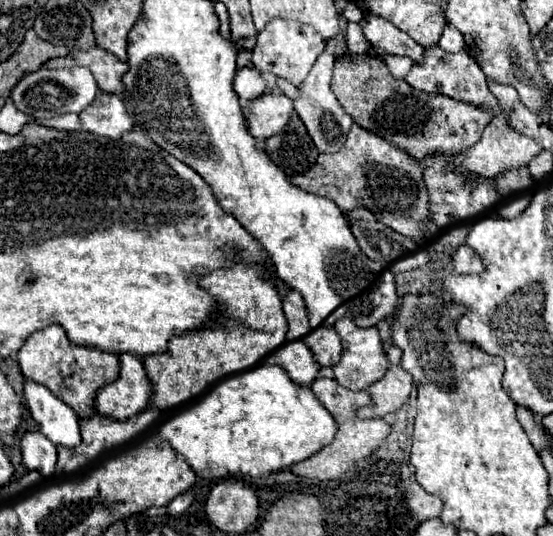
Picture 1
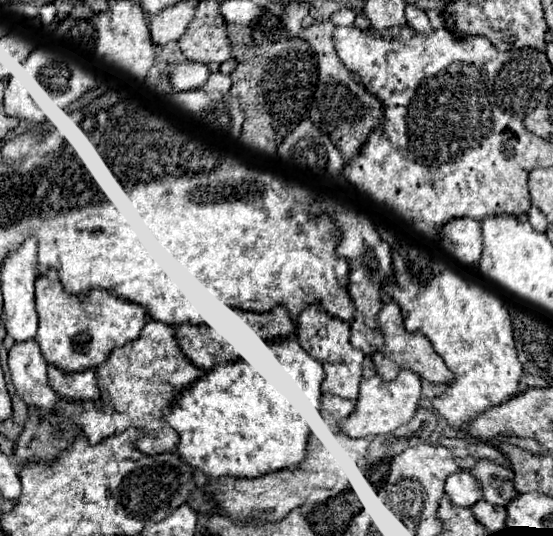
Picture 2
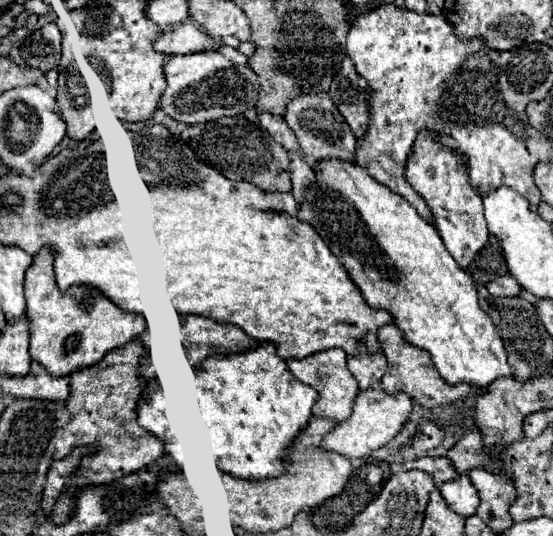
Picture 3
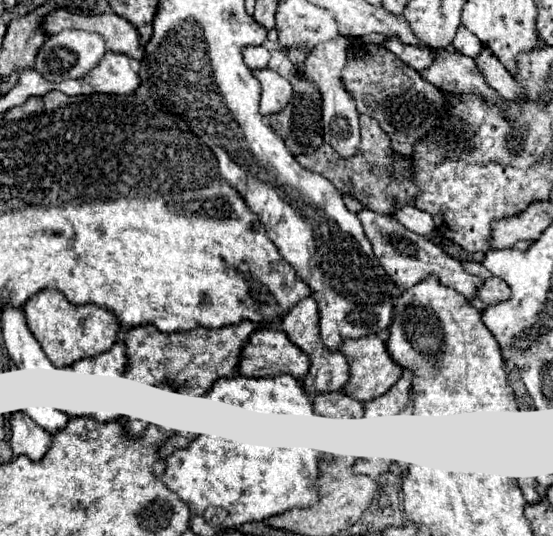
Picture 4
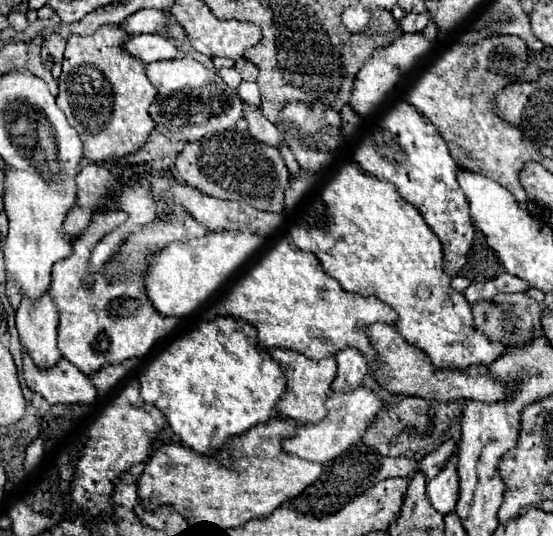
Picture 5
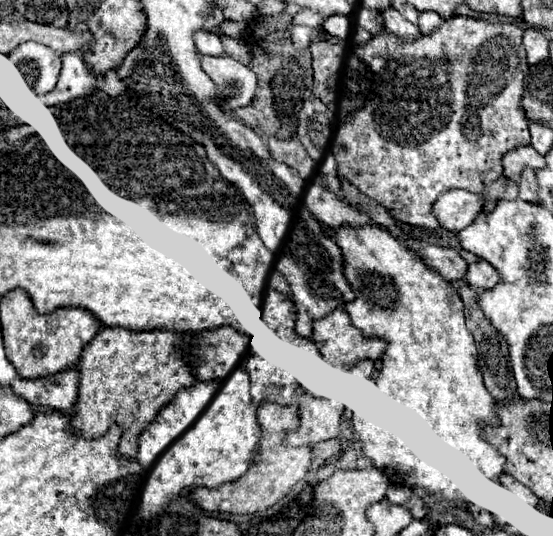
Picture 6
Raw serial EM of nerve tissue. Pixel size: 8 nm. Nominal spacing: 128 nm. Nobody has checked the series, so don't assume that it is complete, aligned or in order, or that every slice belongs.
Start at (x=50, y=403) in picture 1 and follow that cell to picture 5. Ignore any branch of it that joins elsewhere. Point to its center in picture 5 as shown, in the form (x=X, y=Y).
(x=32, y=136)

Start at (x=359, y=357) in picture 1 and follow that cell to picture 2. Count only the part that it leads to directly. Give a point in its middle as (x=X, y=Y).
(x=400, y=351)

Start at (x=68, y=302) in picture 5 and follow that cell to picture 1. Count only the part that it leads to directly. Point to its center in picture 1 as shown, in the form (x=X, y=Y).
(x=50, y=359)

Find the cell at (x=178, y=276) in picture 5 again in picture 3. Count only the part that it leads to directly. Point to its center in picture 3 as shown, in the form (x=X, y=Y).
(x=177, y=233)

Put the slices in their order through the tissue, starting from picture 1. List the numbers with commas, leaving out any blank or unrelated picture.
1, 4, 6, 2, 3, 5

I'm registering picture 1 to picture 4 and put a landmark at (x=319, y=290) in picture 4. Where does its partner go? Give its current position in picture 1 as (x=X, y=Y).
(x=318, y=297)

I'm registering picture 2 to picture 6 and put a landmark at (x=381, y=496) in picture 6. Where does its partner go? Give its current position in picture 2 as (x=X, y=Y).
(x=459, y=475)

